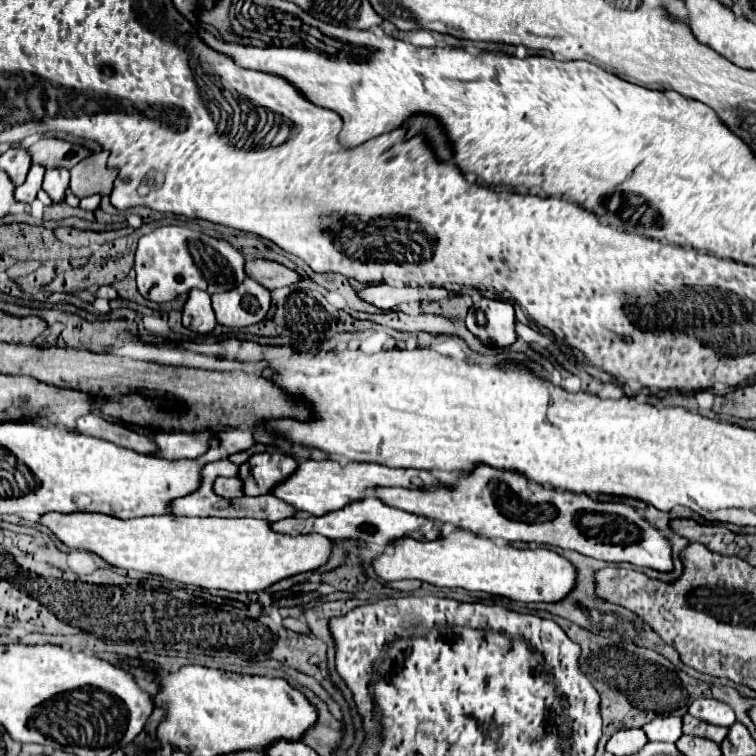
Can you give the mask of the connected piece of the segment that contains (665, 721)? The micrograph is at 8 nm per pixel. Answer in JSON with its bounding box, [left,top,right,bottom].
[643,717,683,743]

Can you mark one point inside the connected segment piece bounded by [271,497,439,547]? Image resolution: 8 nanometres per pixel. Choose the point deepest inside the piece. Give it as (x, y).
(370, 520)

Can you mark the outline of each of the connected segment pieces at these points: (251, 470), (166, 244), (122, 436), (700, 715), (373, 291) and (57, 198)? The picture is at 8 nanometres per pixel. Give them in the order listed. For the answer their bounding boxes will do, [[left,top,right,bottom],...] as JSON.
[[239,453,297,495],[133,227,247,303],[77,413,153,453],[689,699,737,727],[357,283,425,311],[43,169,69,203]]

